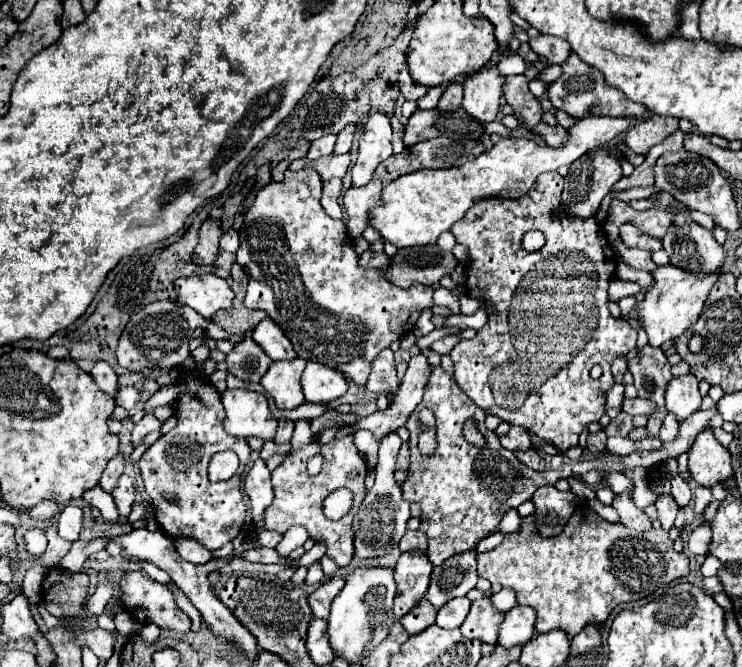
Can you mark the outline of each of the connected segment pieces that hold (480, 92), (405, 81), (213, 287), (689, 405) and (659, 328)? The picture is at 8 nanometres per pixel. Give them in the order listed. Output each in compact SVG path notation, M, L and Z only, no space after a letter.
M483 67L475 75L469 75L463 83L461 107L481 123L491 123L499 111L499 99L505 77L499 75L497 67Z
M403 69L403 71L399 73L399 89L401 89L401 95L403 95L405 99L411 99L411 101L417 101L417 99L421 99L421 97L427 93L427 87L425 87L425 85L417 85L417 83L411 79L411 75L409 75L407 69Z
M213 273L201 277L189 277L175 281L177 301L199 311L205 319L211 319L219 309L230 309L234 293L229 283Z
M689 373L683 377L675 377L667 385L667 393L665 393L667 411L673 413L679 423L683 423L689 415L699 411L701 407L701 395L699 395L697 383L699 381Z
M665 265L653 271L653 279L655 279L655 285L647 289L645 299L635 305L635 311L637 311L639 325L643 327L643 331L647 331L649 345L661 347L661 343L669 339L677 339L681 333L685 333L685 329L689 329L697 321L697 317L701 315L703 303L709 295L709 289L717 281L717 275L701 277L701 275L687 273L675 265Z

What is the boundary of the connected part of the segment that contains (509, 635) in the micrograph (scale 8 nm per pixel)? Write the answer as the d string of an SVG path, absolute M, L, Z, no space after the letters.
M523 605L513 607L511 611L505 613L505 619L501 623L501 631L499 631L499 639L497 645L509 649L515 645L525 645L533 635L535 635L535 611Z

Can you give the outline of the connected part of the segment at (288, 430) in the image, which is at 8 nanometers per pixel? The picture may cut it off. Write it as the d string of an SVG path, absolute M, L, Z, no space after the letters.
M279 419L275 443L287 443L287 441L291 439L291 433L293 433L293 421L289 421L289 419Z

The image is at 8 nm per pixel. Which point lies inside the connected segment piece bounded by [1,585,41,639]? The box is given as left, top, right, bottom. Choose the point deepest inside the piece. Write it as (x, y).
(18, 622)

